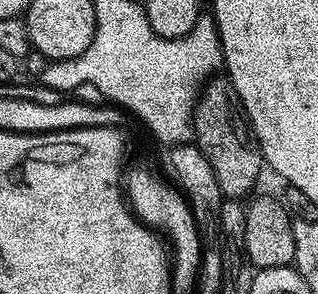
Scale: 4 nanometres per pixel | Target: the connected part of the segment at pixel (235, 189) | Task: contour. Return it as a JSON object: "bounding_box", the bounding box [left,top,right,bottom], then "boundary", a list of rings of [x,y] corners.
{"bounding_box":[194,78,266,201],"boundary":[[[214,78],[203,89],[194,113],[194,143],[202,150],[202,154],[206,154],[206,158],[218,178],[221,197],[243,201],[253,195],[252,187],[259,182],[260,171],[265,171],[266,168],[264,155],[260,152],[256,135],[252,133],[252,125],[248,123],[248,116],[244,112],[242,102],[238,98],[234,86],[227,79]]]}

